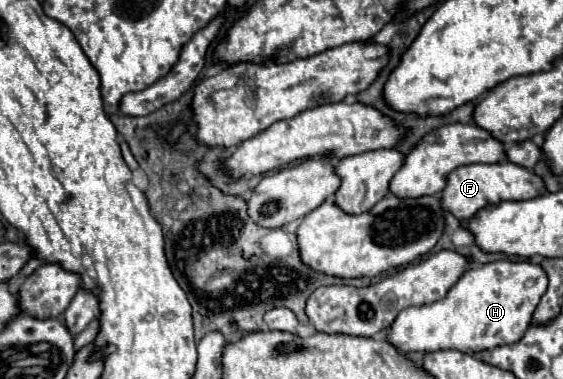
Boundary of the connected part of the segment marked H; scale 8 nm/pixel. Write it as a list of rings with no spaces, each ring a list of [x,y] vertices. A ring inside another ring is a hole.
[[[493,261],[473,265],[465,271],[459,283],[445,299],[403,309],[391,325],[389,341],[399,351],[431,353],[441,349],[455,349],[467,355],[487,351],[499,345],[515,343],[529,327],[533,311],[547,289],[547,275],[541,265],[531,261]]]

